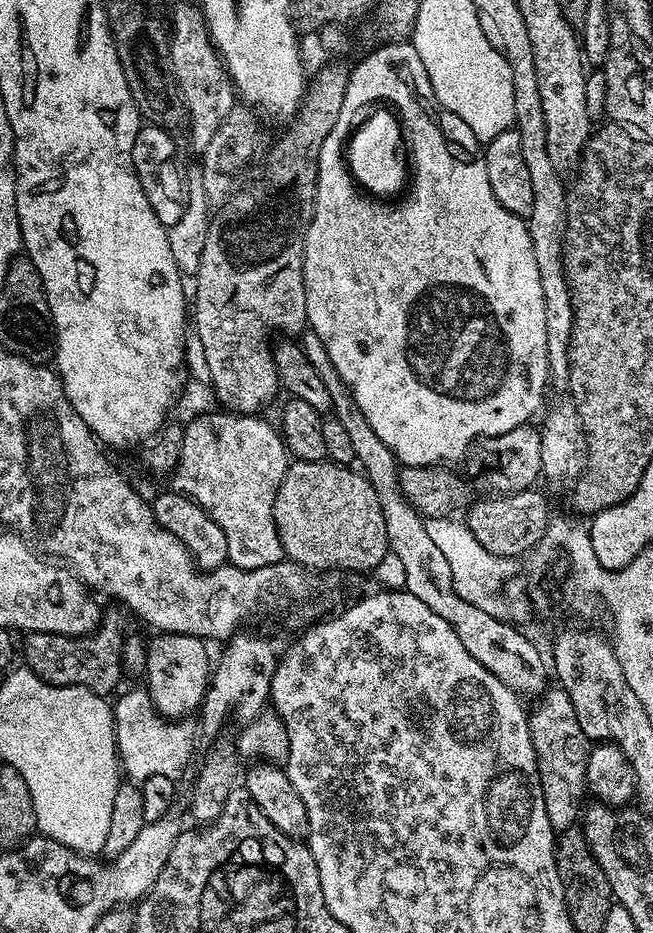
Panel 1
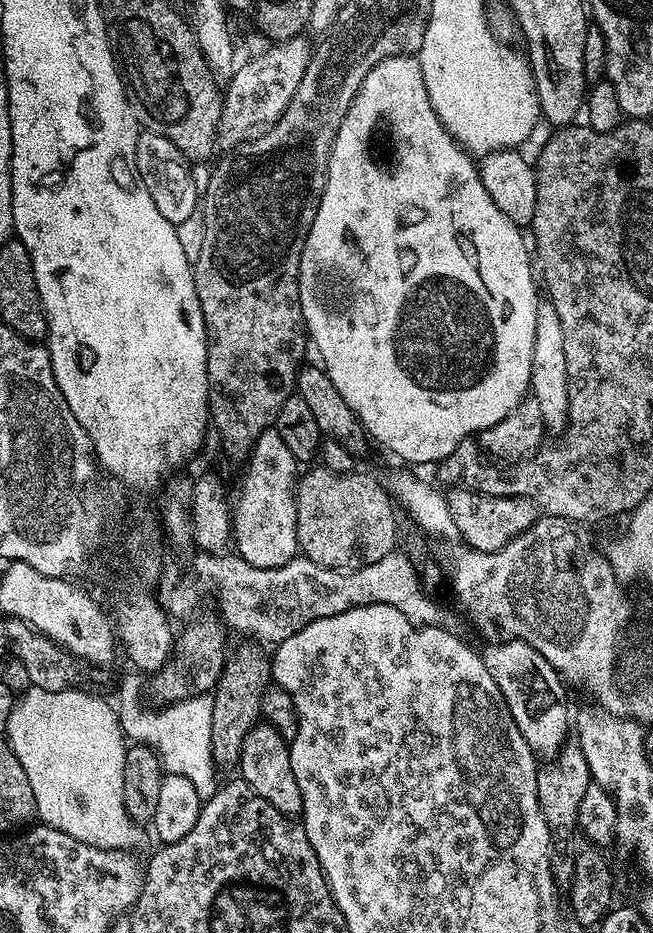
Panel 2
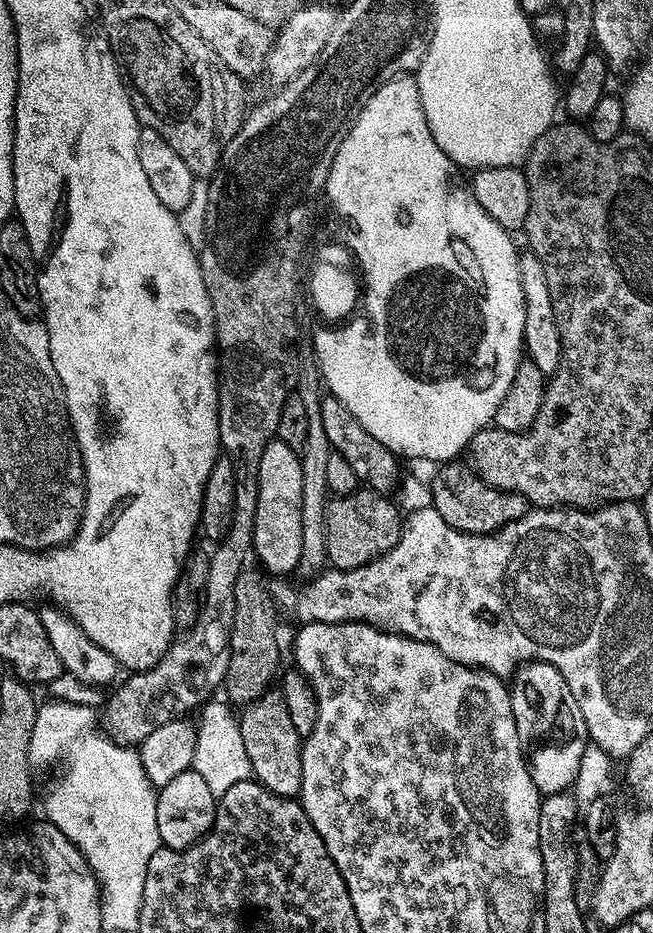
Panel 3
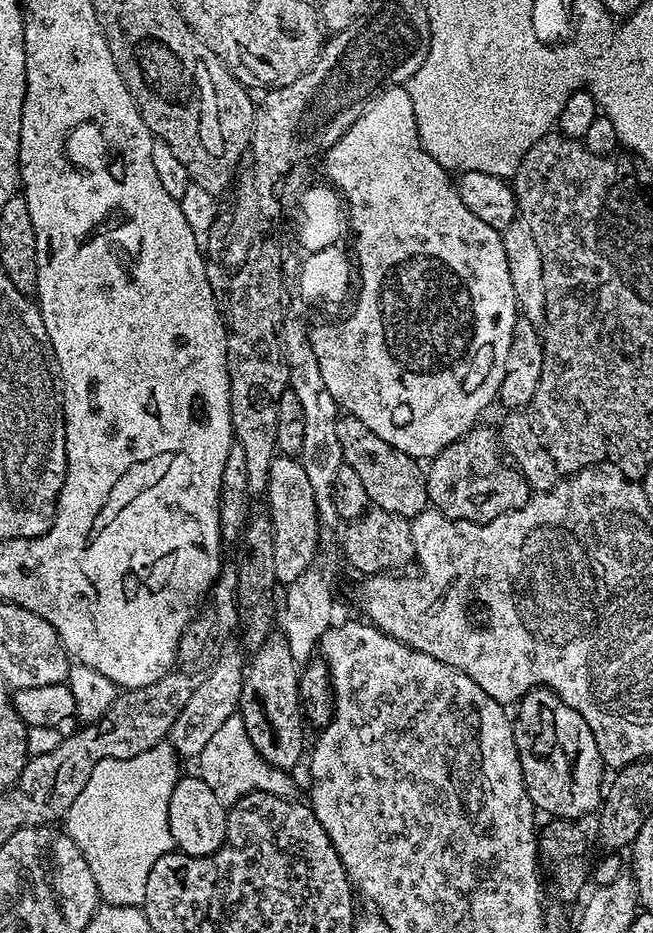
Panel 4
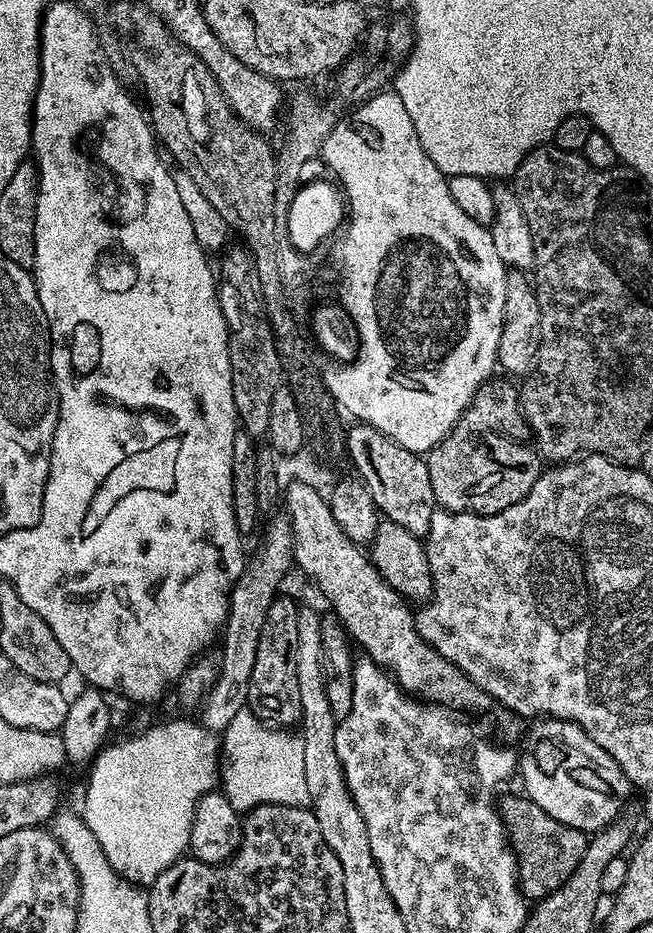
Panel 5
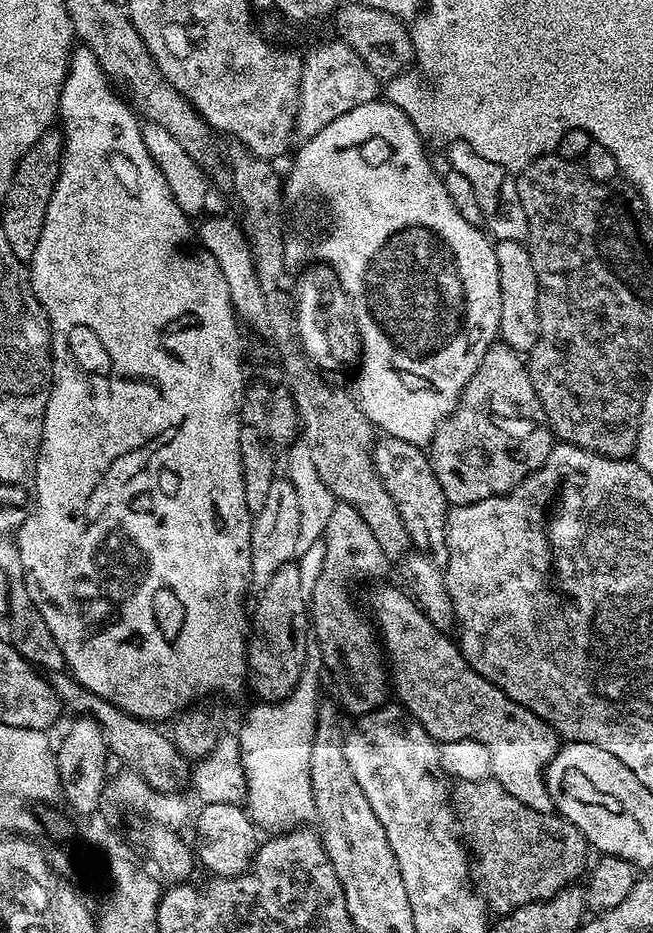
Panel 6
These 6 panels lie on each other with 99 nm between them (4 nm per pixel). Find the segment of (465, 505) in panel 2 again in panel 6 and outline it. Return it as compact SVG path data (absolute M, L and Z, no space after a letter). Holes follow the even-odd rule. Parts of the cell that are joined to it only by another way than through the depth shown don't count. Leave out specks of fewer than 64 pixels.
M497 342L482 354L482 362L478 362L478 370L474 370L470 382L466 382L455 410L436 427L430 445L430 459L434 478L438 478L438 486L442 486L442 494L446 494L449 505L455 506L482 502L491 496L505 496L531 472L537 472L543 466L553 447L552 429L542 410L542 402L538 402L538 394L534 394L534 382L530 382L525 357L510 346Z

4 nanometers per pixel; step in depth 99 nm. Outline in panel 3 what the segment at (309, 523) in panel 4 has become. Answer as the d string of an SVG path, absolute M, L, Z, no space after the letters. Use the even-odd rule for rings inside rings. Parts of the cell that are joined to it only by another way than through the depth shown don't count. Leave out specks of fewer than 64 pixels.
M272 439L258 466L258 514L254 518L252 552L268 572L296 572L302 554L302 462L286 442Z

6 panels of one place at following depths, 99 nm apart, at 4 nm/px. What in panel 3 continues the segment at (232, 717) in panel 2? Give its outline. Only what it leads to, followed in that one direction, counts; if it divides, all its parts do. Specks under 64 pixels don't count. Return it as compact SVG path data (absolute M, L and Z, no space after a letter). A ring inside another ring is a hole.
M251 570L241 572L234 586L234 626L230 634L230 666L226 670L222 685L222 692L225 692L223 695L227 703L232 706L253 704L259 696L269 691L271 684L268 683L272 679L273 683L281 671L280 640L276 637L278 606L272 599L269 585L267 583L264 585L265 577L259 571L256 572Z

